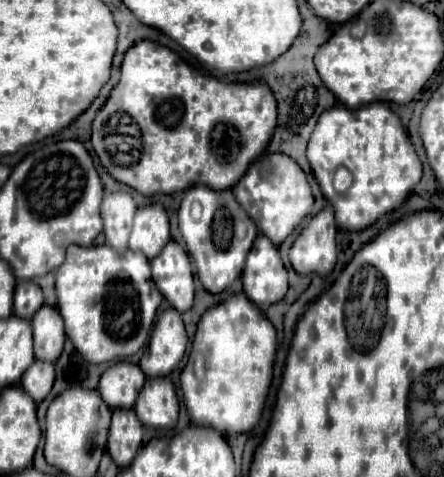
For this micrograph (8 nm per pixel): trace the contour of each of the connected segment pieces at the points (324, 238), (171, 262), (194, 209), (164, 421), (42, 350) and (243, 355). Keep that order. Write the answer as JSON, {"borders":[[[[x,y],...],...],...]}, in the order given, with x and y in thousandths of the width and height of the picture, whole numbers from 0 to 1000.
{"borders":[[[[727,434],[696,472],[673,488],[651,522],[655,556],[669,572],[718,572],[736,577],[755,560],[755,493],[759,472],[750,455],[750,434]]],[[[381,505],[358,539],[340,543],[345,589],[399,652],[417,652],[435,639],[435,568],[421,530],[394,505]]],[[[435,388],[412,400],[403,430],[403,484],[444,560],[448,589],[475,614],[498,614],[543,577],[552,539],[583,488],[565,455],[556,455],[547,434],[529,421],[520,396],[484,400],[471,388]]],[[[336,790],[304,845],[304,866],[331,895],[394,895],[403,841],[381,790]]],[[[97,639],[88,656],[74,665],[74,715],[79,715],[79,753],[115,757],[137,744],[146,698],[142,698],[142,665],[115,639]]],[[[529,614],[511,631],[466,648],[444,677],[435,732],[426,740],[417,774],[408,778],[408,820],[412,820],[412,841],[430,883],[439,891],[480,895],[484,904],[502,912],[565,904],[588,874],[597,832],[610,807],[619,732],[624,732],[619,686],[579,648],[579,639],[565,639],[565,631],[547,623],[547,614]]]]}

